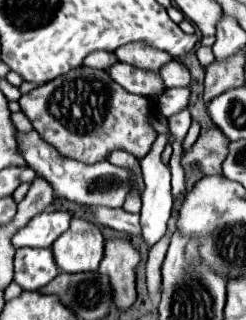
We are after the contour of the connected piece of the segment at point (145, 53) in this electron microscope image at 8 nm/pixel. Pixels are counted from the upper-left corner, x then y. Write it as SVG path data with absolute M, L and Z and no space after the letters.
M126 44L116 50L116 58L120 62L134 64L136 68L150 72L158 72L166 62L170 62L170 56L154 48L146 48L146 44Z

